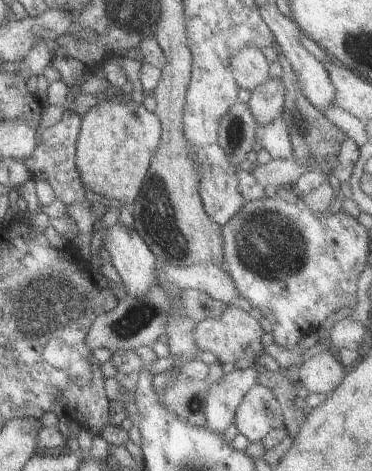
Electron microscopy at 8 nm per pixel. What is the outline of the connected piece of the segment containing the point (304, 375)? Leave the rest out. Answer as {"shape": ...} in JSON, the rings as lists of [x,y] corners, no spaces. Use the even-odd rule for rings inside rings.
{"shape":[[[323,350],[321,354],[307,355],[299,365],[299,381],[309,393],[330,395],[348,374],[348,369],[337,360],[333,350]]]}

